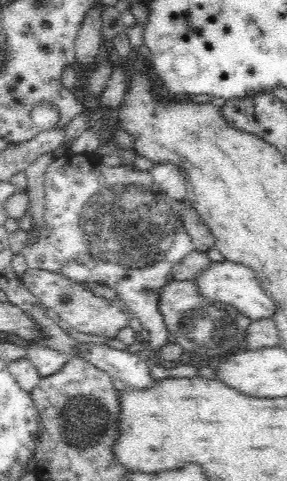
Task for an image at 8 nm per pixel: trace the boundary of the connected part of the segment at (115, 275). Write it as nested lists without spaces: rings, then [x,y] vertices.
[[[72,157],[68,164],[65,160],[54,159],[44,174],[45,216],[37,230],[37,238],[27,240],[21,251],[28,268],[40,268],[47,272],[60,272],[73,282],[106,284],[113,288],[133,317],[138,318],[141,326],[148,330],[149,362],[151,365],[170,365],[158,356],[158,350],[167,344],[170,335],[160,313],[159,293],[173,281],[171,271],[195,251],[191,236],[184,229],[180,218],[180,204],[174,202],[155,184],[149,171],[133,166],[109,166],[103,162],[89,163],[84,157]]]

